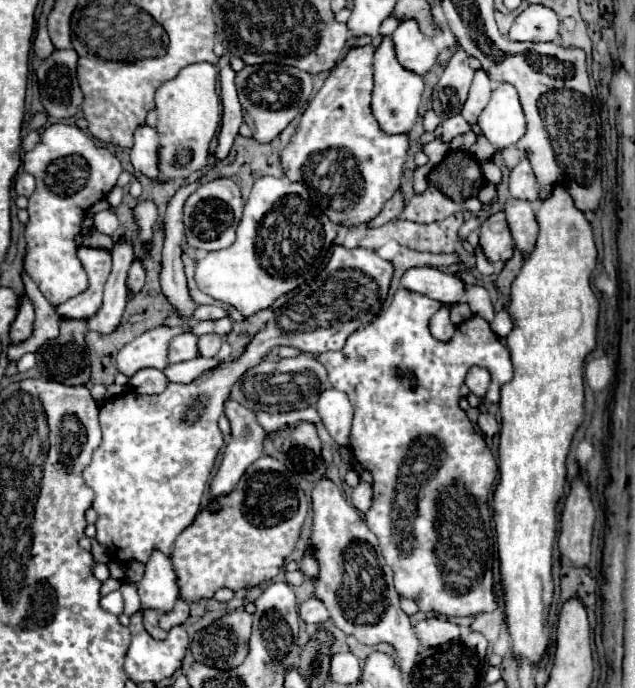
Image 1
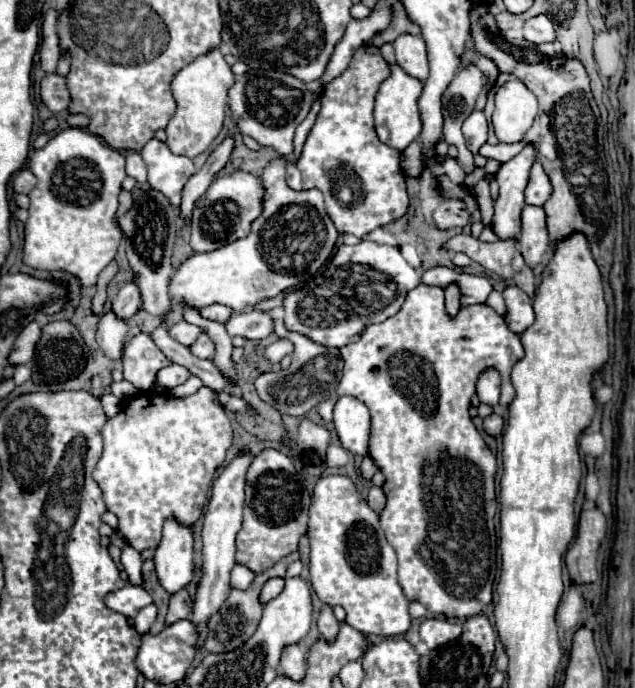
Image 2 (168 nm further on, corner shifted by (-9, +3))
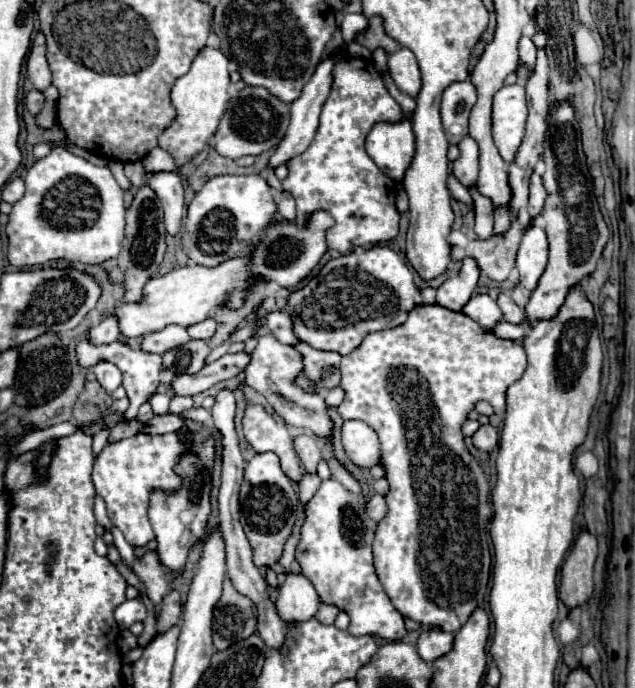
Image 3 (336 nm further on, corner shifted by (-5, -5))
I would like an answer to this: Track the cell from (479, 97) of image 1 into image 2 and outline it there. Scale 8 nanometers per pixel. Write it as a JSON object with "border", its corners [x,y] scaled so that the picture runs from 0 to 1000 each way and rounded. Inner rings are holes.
{"border":[[[743,163],[731,183],[728,183],[728,192],[731,192],[731,201],[734,201],[734,212],[743,224],[753,224],[756,212],[765,209],[765,201],[769,201],[769,177],[765,177],[765,169],[759,163]]]}

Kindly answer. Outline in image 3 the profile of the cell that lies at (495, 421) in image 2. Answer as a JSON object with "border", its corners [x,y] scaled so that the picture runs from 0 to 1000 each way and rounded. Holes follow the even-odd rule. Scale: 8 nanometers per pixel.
{"border":[[[775,616],[756,619],[753,628],[743,634],[743,642],[746,642],[750,651],[765,654],[765,657],[775,657],[784,648],[784,625]]]}

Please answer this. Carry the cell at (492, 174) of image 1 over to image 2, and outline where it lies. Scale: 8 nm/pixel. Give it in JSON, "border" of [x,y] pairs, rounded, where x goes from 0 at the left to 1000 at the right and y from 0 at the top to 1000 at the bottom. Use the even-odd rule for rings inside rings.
{"border":[[[828,209],[813,230],[791,238],[787,247],[781,250],[787,279],[778,294],[775,331],[791,349],[819,343],[819,308],[828,299],[825,273],[831,267],[841,233],[844,215],[838,209]]]}

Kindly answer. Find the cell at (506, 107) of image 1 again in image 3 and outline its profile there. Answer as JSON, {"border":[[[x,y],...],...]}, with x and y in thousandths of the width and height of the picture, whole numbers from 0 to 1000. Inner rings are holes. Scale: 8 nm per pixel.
{"border":[[[806,122],[791,125],[775,151],[775,198],[778,209],[787,218],[787,227],[797,235],[806,235],[822,201],[825,201],[825,180],[831,169],[828,134],[825,125]]]}

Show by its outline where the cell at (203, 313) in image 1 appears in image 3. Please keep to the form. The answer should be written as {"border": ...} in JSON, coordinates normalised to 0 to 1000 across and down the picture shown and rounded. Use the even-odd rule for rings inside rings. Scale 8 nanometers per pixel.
{"border":[[[324,462],[324,465],[318,465],[318,468],[312,468],[312,471],[302,471],[302,474],[296,474],[296,485],[302,488],[302,491],[315,491],[315,494],[331,494],[334,488],[337,488],[337,483],[340,483],[340,465],[334,465],[334,462]]]}

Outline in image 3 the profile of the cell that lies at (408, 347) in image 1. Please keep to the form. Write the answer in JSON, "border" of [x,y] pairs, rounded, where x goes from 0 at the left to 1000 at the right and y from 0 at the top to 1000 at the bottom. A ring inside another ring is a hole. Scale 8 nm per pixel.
{"border":[[[693,442],[655,445],[636,471],[583,483],[557,512],[539,517],[535,538],[545,576],[532,590],[532,602],[542,610],[573,610],[595,631],[598,674],[614,703],[608,718],[611,747],[595,759],[586,794],[589,823],[620,884],[668,910],[718,919],[759,881],[775,814],[769,794],[772,703],[756,674],[731,651],[724,622],[753,581],[772,584],[778,599],[794,605],[797,564],[822,547],[825,535],[828,512],[822,500],[784,491],[731,453],[715,453]],[[683,610],[693,616],[690,637],[683,637]]]}

